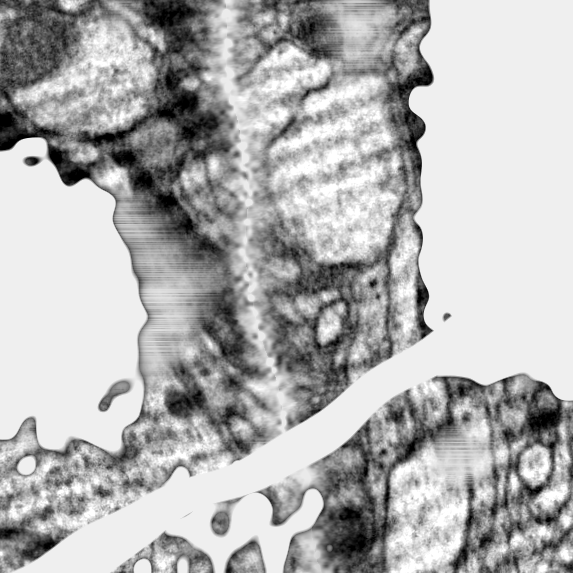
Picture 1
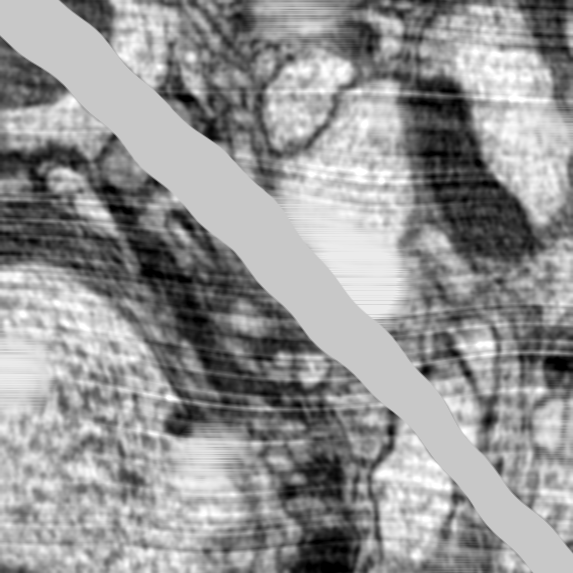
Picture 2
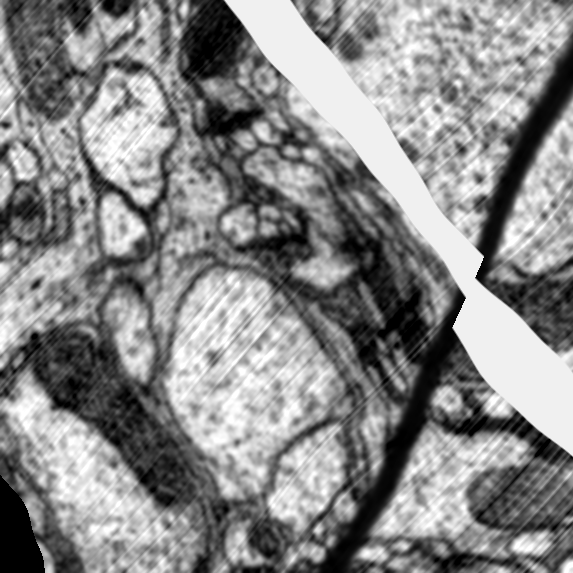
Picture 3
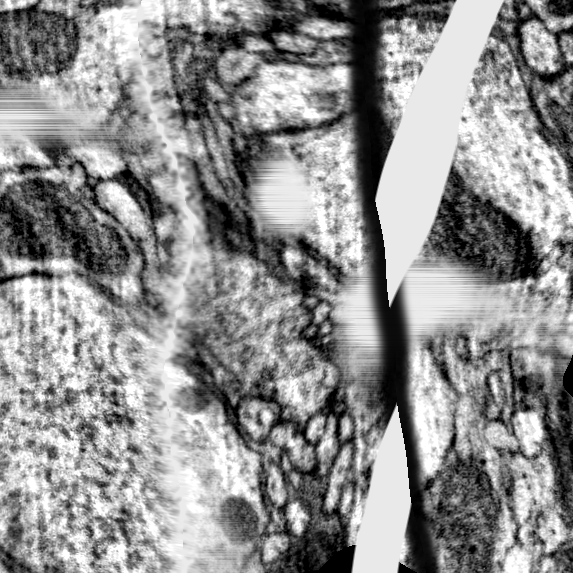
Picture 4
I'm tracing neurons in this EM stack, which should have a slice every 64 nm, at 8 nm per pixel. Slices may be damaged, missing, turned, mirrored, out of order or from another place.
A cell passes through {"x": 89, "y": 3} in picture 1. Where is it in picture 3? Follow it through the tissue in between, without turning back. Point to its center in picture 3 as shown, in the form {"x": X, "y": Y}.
{"x": 537, "y": 542}

